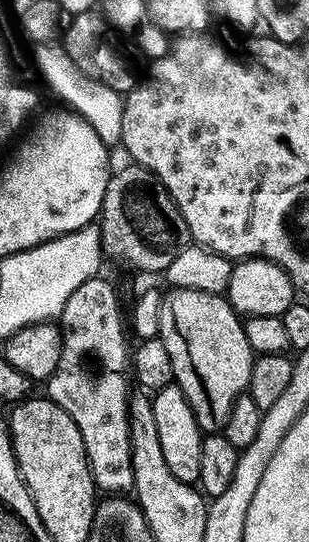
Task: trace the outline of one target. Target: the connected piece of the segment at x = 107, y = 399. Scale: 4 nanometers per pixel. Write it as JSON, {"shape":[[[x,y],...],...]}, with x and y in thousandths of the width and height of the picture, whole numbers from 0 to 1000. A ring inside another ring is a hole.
{"shape":[[[311,511],[275,518],[275,526],[249,526],[249,533],[223,548],[223,555],[210,555],[204,574],[184,585],[184,601],[204,614],[204,635],[197,637],[197,666],[184,666],[184,681],[172,681],[162,699],[149,701],[146,721],[149,734],[168,736],[197,755],[210,755],[210,762],[223,762],[223,769],[236,769],[236,777],[249,784],[249,792],[262,792],[262,814],[275,821],[275,836],[282,838],[282,854],[294,860],[294,878],[307,884],[307,897],[333,910],[411,910],[434,900],[430,887],[430,858],[424,856],[424,801],[417,799],[417,762],[411,760],[411,745],[417,742],[417,720],[411,721],[411,699],[417,707],[417,640],[411,648],[411,618],[417,625],[417,603],[405,594],[405,566],[385,561],[385,544],[372,539],[372,530],[353,517],[337,511]]]}

